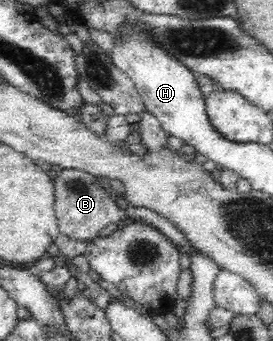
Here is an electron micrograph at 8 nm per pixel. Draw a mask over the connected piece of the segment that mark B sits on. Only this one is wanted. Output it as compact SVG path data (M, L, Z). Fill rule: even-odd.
M58 170L58 174L54 177L54 188L56 198L54 211L57 216L58 230L71 239L90 242L100 236L103 227L127 220L127 212L112 199L97 177L86 171Z

